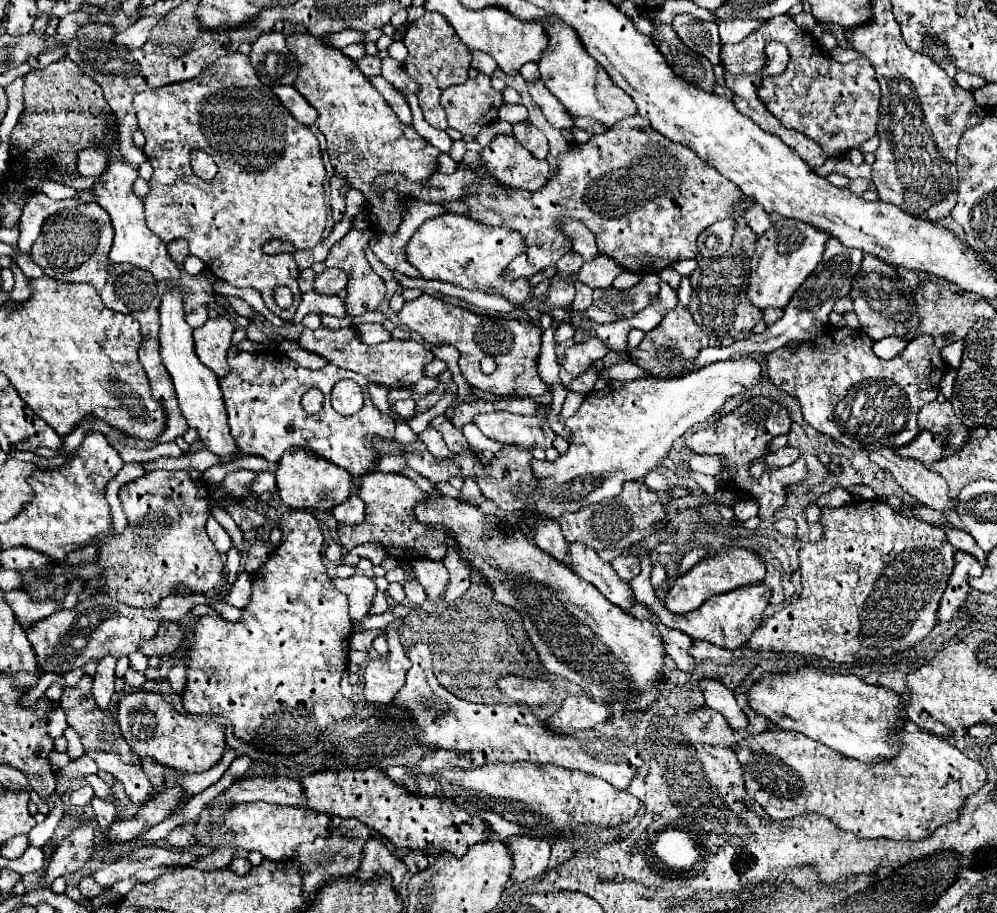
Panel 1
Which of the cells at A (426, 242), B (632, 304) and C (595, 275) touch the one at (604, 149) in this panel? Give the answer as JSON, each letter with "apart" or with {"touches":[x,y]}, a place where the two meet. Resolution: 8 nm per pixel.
{"A":{"touches":[510,230]},"B":{"touches":[649,273]},"C":{"touches":[614,260]}}

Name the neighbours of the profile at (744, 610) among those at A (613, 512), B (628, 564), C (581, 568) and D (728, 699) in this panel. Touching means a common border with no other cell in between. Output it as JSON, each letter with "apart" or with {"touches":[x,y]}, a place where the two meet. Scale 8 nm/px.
{"A":{"touches":[619,548]},"B":{"touches":[626,556]},"C":{"touches":[601,558]},"D":"apart"}

